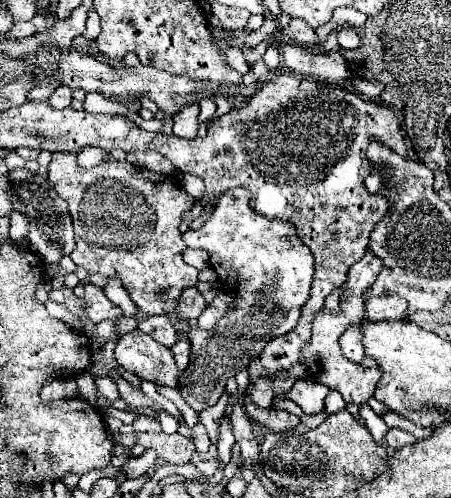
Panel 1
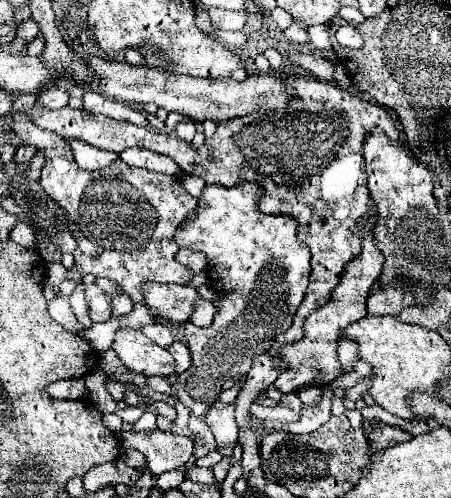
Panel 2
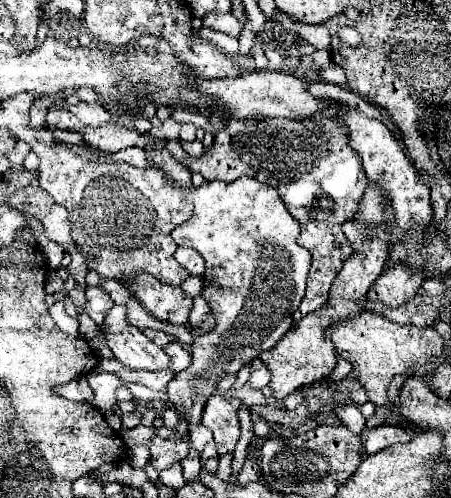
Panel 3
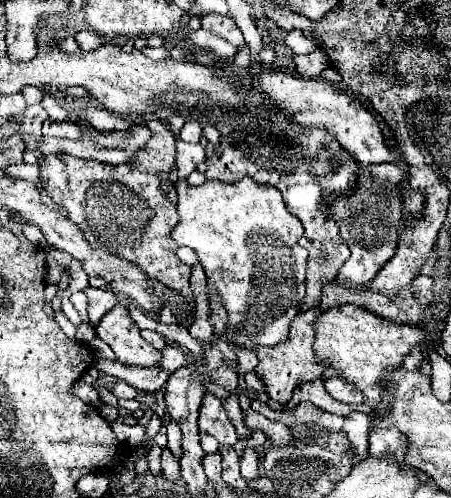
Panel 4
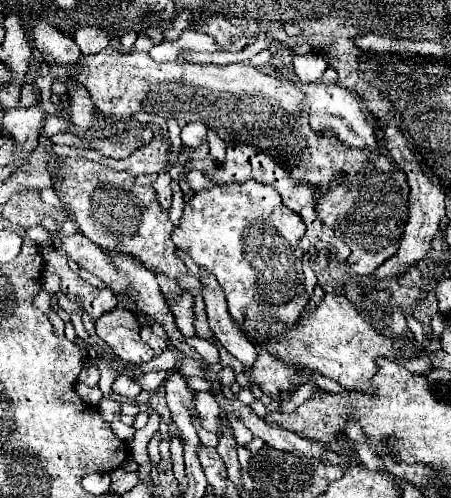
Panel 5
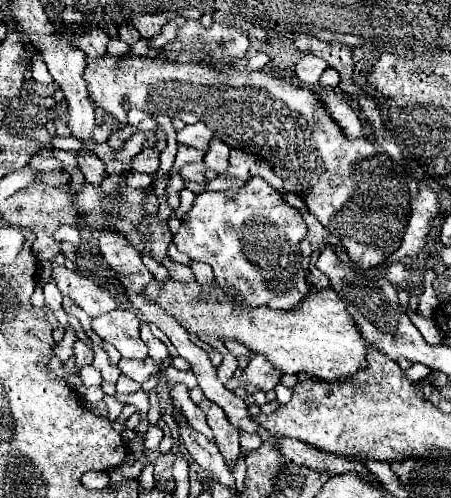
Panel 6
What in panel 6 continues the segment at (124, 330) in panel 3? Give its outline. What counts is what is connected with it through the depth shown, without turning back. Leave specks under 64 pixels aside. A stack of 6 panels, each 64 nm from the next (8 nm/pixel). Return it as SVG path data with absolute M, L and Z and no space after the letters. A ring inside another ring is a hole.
M114 310L100 318L94 318L90 328L104 342L112 344L122 354L122 358L148 358L148 348L140 340L140 322L136 314L128 310Z

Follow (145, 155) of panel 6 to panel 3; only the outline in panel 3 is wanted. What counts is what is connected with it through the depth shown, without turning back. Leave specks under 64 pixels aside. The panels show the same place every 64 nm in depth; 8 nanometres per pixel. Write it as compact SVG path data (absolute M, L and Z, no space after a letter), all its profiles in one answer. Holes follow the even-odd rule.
M146 146L144 152L146 152L148 162L152 162L154 166L162 168L168 176L172 176L176 186L182 190L184 200L192 204L190 218L172 230L172 238L178 246L192 246L204 258L206 270L204 270L202 298L208 302L216 318L214 330L210 330L204 336L194 338L194 344L190 346L192 364L186 370L178 372L168 382L170 408L180 418L184 418L190 428L200 422L206 400L214 394L218 380L226 372L238 372L244 364L258 358L260 352L274 348L276 342L282 340L286 332L292 328L292 314L300 306L304 298L304 290L306 290L306 276L310 270L310 252L296 244L300 236L300 224L288 214L282 198L276 194L272 186L244 176L230 184L222 180L212 180L212 182L204 182L198 188L192 188L190 172L184 170L184 166L166 148ZM190 444L188 456L180 462L182 466L182 474L186 478L186 482L198 482L200 480L200 468L202 468L202 458L200 452Z

